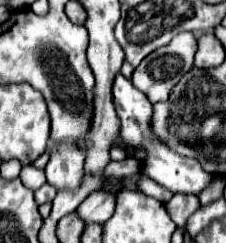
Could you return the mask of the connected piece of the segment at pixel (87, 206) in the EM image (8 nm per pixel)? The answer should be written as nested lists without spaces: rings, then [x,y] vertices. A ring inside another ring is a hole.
[[[93,191],[79,207],[77,213],[85,223],[105,223],[115,213],[117,197],[111,191]]]

